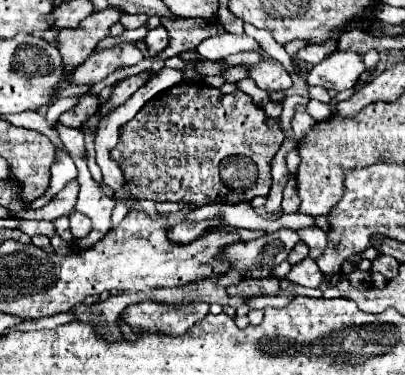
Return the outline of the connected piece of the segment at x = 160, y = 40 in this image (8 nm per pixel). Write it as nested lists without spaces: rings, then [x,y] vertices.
[[[163,26],[149,30],[149,34],[145,38],[145,46],[147,46],[149,56],[153,56],[153,58],[159,56],[159,52],[163,52],[167,48],[167,42],[169,42],[167,40],[167,30]]]

